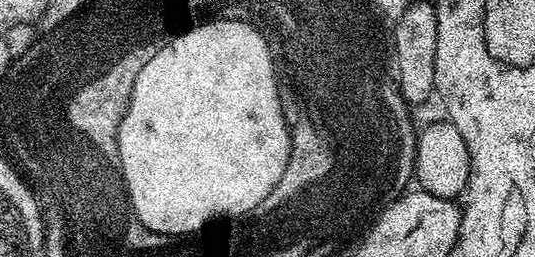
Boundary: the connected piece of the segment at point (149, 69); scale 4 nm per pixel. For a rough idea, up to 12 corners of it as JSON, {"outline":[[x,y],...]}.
{"outline":[[200,25],[120,127],[142,225],[200,229],[294,154],[269,40]]}

